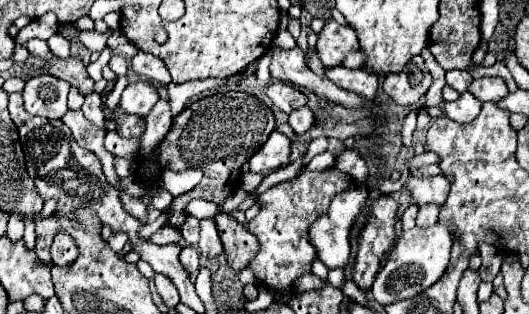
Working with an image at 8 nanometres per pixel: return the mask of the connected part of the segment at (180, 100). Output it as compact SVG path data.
M208 78L206 81L190 81L190 83L182 83L182 85L170 83L168 85L168 101L170 101L174 117L188 105L190 97L206 90L216 90L223 86L224 82L225 80L219 78Z

